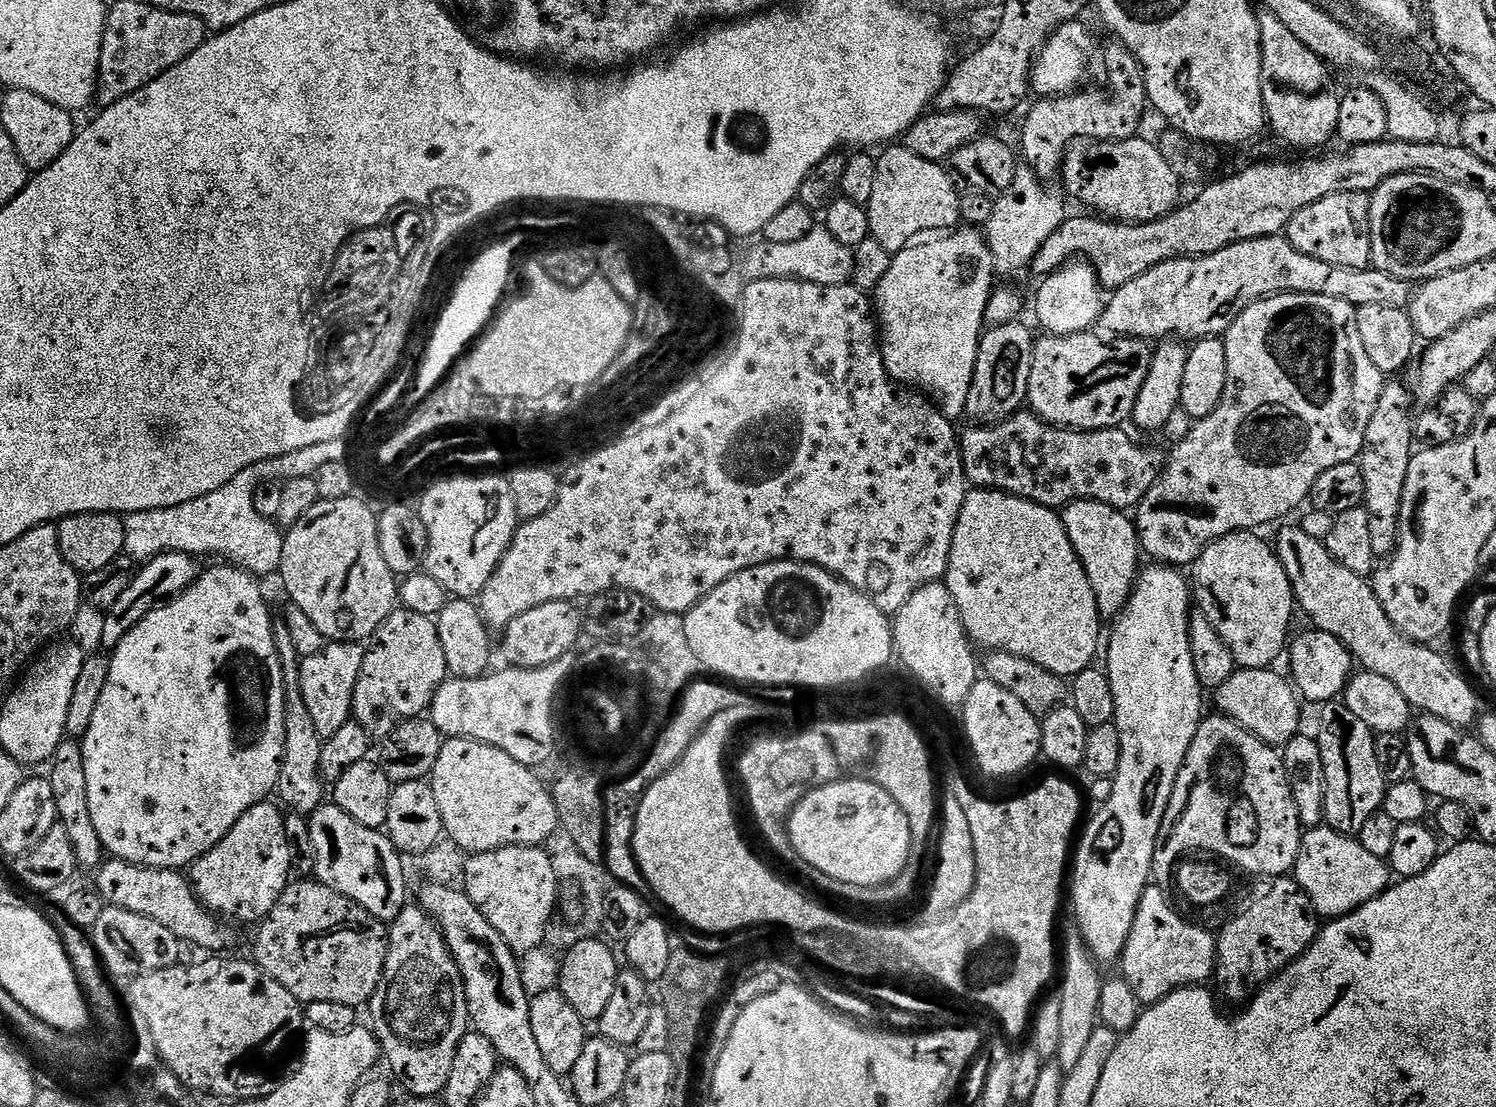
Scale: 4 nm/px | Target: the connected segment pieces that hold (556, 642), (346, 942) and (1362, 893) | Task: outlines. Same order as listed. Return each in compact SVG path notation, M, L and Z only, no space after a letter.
M559 600L558 602L546 602L542 606L534 606L534 610L526 610L526 614L518 614L508 623L507 628L503 629L504 652L509 656L511 663L518 668L537 668L546 666L550 662L558 662L558 658L569 655L576 644L576 639L582 636L582 612L571 600Z
M300 878L297 884L296 881L289 883L288 889L280 895L274 910L264 917L259 928L255 963L263 972L270 974L270 978L282 982L282 986L286 986L286 990L290 990L301 1004L345 1004L352 1008L355 1004L367 1005L371 1001L384 973L389 925L374 918L374 914L358 906L358 902L330 890L330 886L315 878Z
M1327 826L1309 828L1301 835L1294 879L1315 906L1317 917L1335 918L1358 910L1389 888L1388 876L1389 865L1370 854L1359 839L1351 835L1344 835Z

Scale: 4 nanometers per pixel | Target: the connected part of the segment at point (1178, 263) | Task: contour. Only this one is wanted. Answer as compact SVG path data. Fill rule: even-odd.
M1267 236L1266 238L1258 238L1257 240L1243 240L1237 244L1226 246L1217 252L1211 252L1205 256L1182 256L1175 260L1167 260L1158 266L1154 266L1150 270L1146 270L1146 274L1142 274L1137 280L1126 282L1126 286L1115 289L1107 297L1104 312L1100 315L1099 327L1105 328L1108 332L1113 332L1113 337L1139 337L1147 342L1160 342L1168 337L1185 338L1189 336L1189 341L1206 340L1209 338L1223 337L1229 326L1239 318L1239 316L1248 309L1249 306L1255 304L1256 301L1264 299L1265 296L1279 296L1282 292L1301 292L1302 294L1322 294L1326 298L1342 298L1342 302L1350 302L1356 309L1362 306L1394 306L1395 308L1407 309L1408 301L1412 299L1414 288L1409 281L1399 280L1390 274L1386 274L1382 270L1371 266L1366 268L1347 268L1346 266L1334 266L1330 262L1322 262L1322 258L1310 258L1310 254L1302 254L1302 250L1294 250L1294 246L1290 246L1290 242L1283 236Z

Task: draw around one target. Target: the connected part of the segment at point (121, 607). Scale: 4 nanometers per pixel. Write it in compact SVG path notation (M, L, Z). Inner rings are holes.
M163 552L161 556L147 561L143 565L144 568L135 573L130 582L130 586L126 586L126 590L122 590L122 598L118 598L118 602L114 602L114 606L110 606L104 612L104 622L106 627L102 633L102 642L104 648L115 650L122 642L122 638L130 631L142 618L146 618L148 612L152 612L155 608L159 608L161 604L177 597L180 593L190 587L200 576L202 571L201 565L198 566L197 557L187 556L181 552Z

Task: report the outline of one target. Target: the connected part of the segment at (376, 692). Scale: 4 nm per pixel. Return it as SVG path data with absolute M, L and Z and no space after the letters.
M403 606L397 607L367 641L358 682L354 686L352 715L356 723L362 726L362 730L368 732L373 741L383 742L391 736L392 731L399 724L423 717L431 709L434 694L440 689L440 685L449 679L449 676L446 654L442 654L442 642L438 642L435 619L411 612Z

